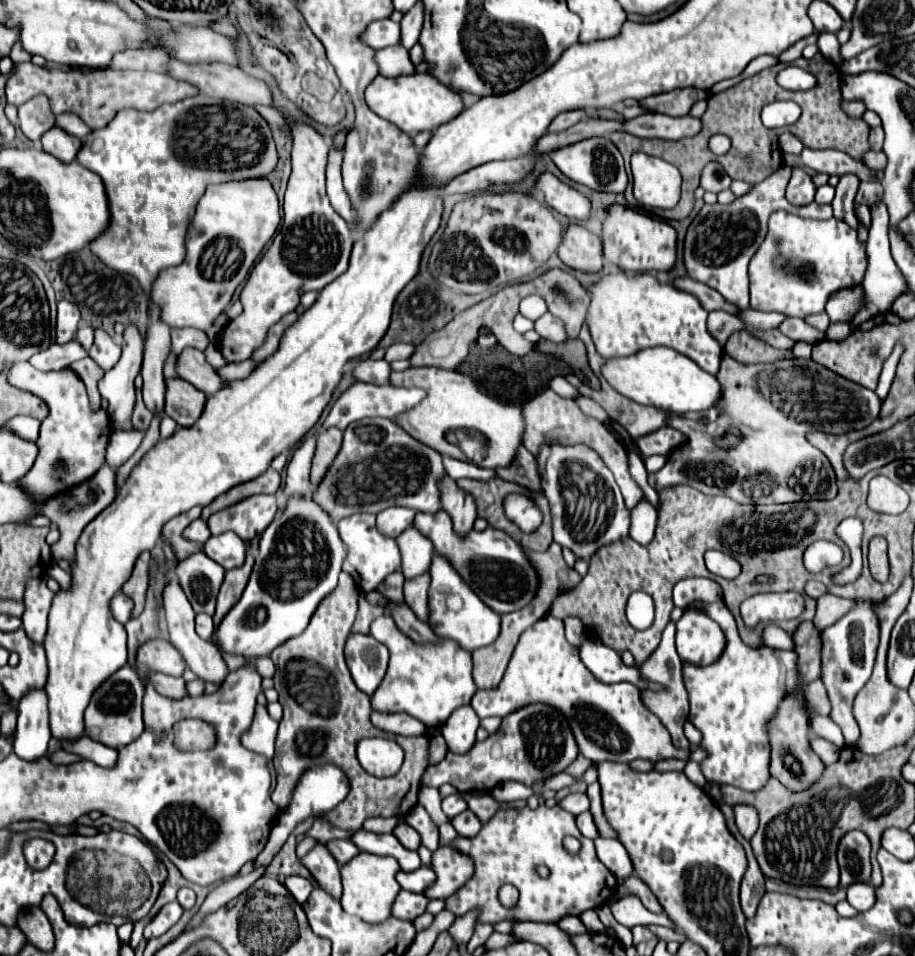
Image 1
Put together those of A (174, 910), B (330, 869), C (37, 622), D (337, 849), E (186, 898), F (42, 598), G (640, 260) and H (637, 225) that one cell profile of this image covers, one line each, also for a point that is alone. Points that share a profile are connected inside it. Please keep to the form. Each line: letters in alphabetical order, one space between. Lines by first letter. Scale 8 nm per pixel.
A
B
C F
D
E
G H

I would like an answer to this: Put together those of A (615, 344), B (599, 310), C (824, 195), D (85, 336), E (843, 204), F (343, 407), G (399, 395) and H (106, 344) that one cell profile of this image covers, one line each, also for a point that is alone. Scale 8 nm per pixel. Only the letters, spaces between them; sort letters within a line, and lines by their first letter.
A B
C
D
E
F G
H

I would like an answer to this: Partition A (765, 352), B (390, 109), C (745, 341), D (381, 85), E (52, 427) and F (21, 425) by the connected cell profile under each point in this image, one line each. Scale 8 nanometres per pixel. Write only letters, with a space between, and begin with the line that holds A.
A C
B D
E
F

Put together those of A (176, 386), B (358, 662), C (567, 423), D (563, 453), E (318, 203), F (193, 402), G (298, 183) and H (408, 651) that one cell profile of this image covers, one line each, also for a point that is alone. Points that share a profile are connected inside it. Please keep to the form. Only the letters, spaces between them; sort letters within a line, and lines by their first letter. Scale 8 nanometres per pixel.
A F
B
C
D
E G
H

